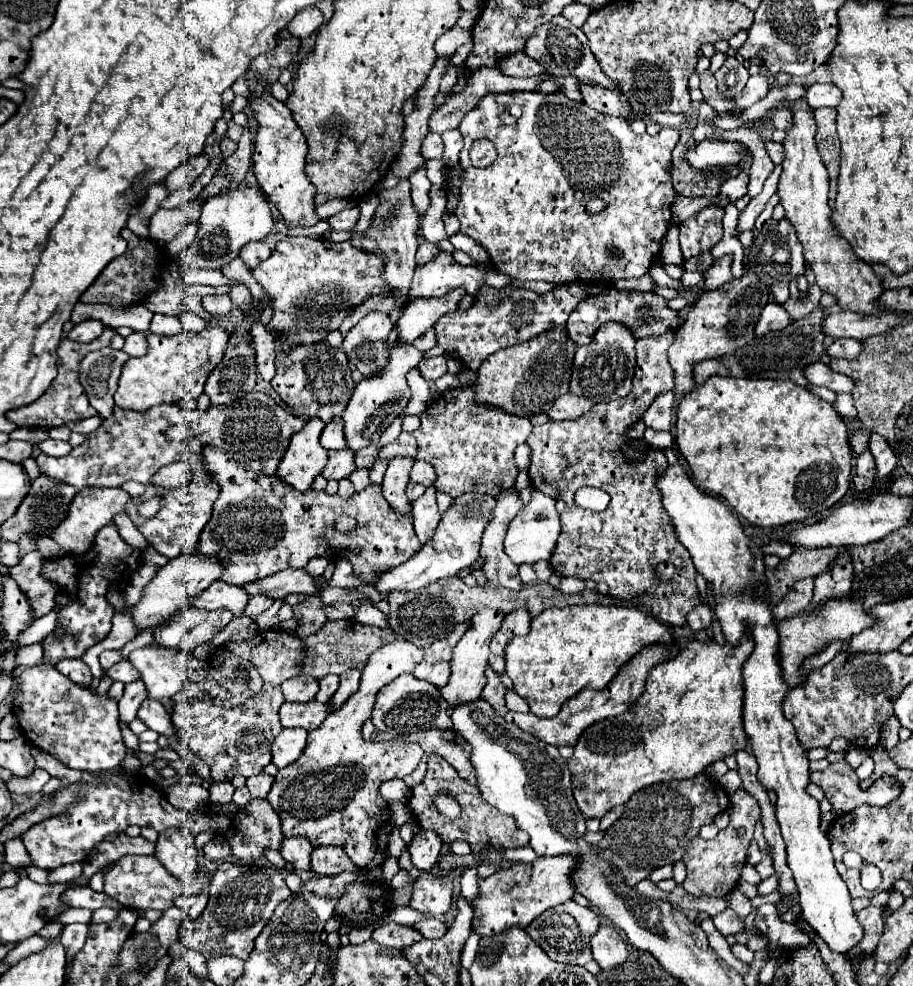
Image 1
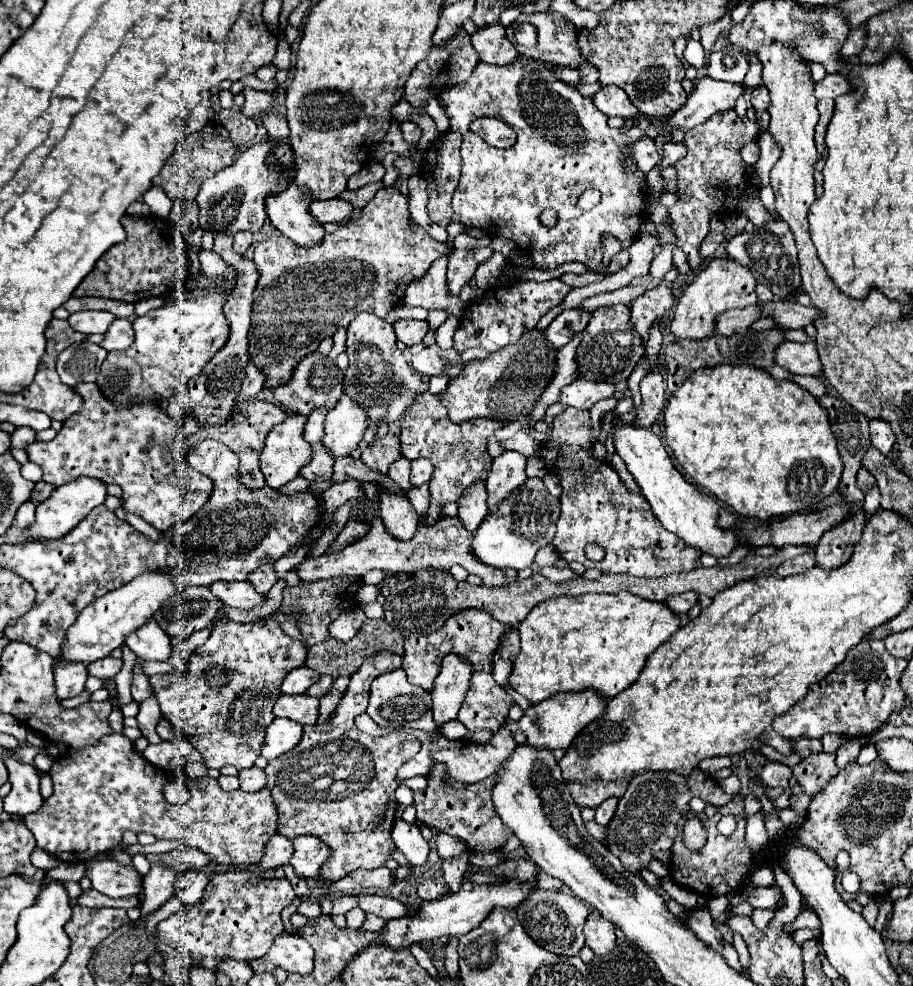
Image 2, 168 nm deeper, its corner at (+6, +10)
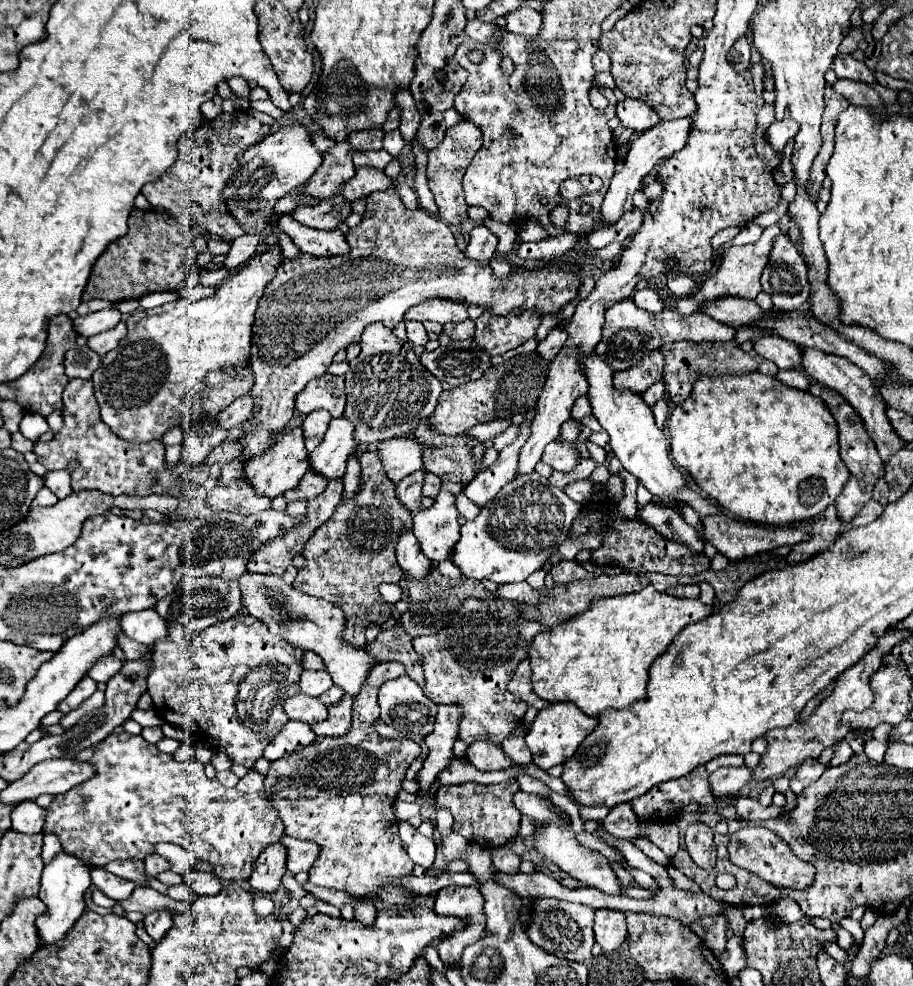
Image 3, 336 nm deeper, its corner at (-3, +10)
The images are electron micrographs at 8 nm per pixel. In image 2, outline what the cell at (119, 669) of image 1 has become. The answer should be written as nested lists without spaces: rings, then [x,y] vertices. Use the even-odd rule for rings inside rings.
[[[107,656],[107,658],[101,658],[97,662],[91,662],[87,666],[87,670],[89,670],[89,674],[93,674],[97,678],[113,678],[121,670],[121,666],[123,666],[121,658]]]

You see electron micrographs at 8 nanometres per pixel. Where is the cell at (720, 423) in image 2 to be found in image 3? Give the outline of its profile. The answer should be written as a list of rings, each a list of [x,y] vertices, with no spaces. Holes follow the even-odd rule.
[[[760,372],[720,378],[702,376],[688,400],[672,410],[668,430],[674,462],[722,508],[744,522],[786,526],[810,520],[838,498],[848,480],[848,468],[844,468],[838,454],[838,426],[826,404],[818,396],[784,386]]]

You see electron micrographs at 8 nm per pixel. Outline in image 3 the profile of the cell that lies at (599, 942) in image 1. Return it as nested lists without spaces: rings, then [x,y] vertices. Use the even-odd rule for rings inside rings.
[[[596,910],[594,934],[596,934],[596,942],[602,946],[602,950],[606,950],[606,952],[618,950],[626,942],[626,918],[624,918],[624,912]]]

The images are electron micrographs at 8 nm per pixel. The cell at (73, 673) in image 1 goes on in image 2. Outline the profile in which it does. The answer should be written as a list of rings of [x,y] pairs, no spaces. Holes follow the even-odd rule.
[[[59,660],[55,664],[55,694],[59,700],[77,696],[83,692],[87,680],[87,666],[83,662]]]

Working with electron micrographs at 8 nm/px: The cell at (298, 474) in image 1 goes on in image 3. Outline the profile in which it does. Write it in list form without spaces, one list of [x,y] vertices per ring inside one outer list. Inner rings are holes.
[[[294,428],[294,430],[284,430],[282,434],[278,434],[278,440],[274,444],[274,448],[270,448],[270,452],[250,460],[246,464],[244,470],[244,478],[246,482],[256,490],[256,494],[266,496],[266,498],[276,498],[280,494],[284,494],[286,490],[292,490],[294,486],[298,486],[300,478],[306,474],[308,466],[306,466],[306,448],[304,448],[304,434],[302,428]]]

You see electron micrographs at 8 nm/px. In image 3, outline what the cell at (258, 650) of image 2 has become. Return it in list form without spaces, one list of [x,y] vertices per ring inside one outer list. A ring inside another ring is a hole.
[[[238,612],[236,616],[232,616],[230,620],[222,622],[222,624],[214,624],[202,632],[190,632],[188,628],[182,628],[182,624],[168,624],[168,634],[166,638],[158,640],[154,644],[154,672],[148,676],[148,694],[152,696],[152,702],[154,702],[154,708],[158,714],[162,714],[162,720],[172,724],[172,726],[180,726],[184,732],[188,732],[194,740],[202,740],[206,742],[206,746],[210,746],[212,750],[220,750],[220,752],[226,752],[234,764],[242,764],[246,766],[248,770],[254,768],[254,762],[262,756],[266,744],[278,734],[278,730],[288,722],[288,716],[282,708],[284,700],[296,692],[300,692],[300,686],[298,686],[298,680],[300,680],[300,674],[302,674],[302,656],[304,652],[292,644],[288,644],[286,640],[278,638],[278,636],[272,636],[266,628],[266,624],[262,624],[258,618],[250,616],[250,614],[242,614]]]

